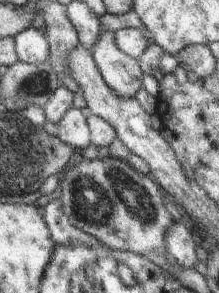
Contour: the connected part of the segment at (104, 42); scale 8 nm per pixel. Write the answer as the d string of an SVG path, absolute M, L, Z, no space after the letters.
M100 30L100 36L90 50L90 56L104 84L118 98L133 98L140 90L142 73L134 58L126 56L114 44L114 31Z

